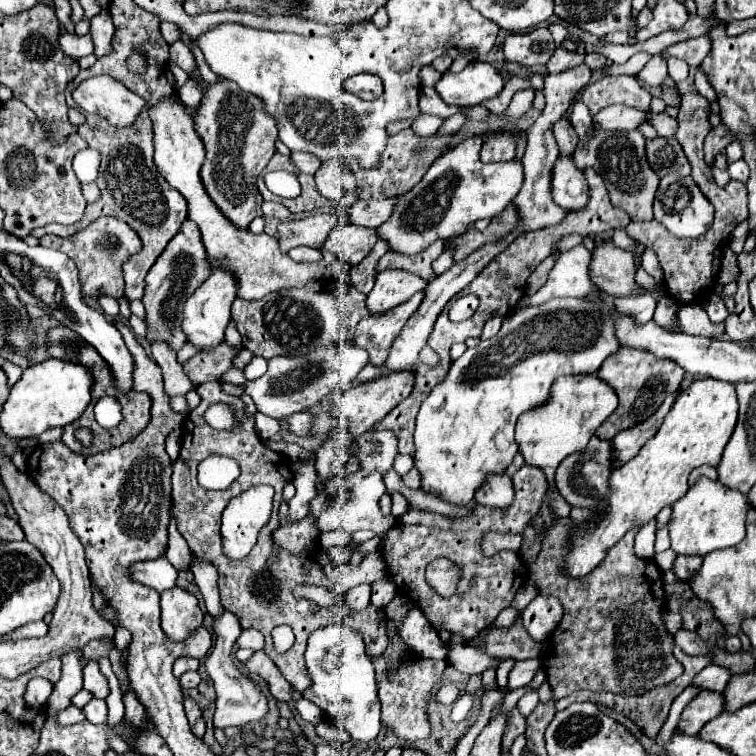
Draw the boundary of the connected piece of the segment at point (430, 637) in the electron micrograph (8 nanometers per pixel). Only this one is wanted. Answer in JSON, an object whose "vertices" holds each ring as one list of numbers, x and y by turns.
{"vertices":[[410,604,408,616,398,624,398,634,408,642,412,650,418,650,424,658,446,658,446,644,438,638,438,632,426,620,420,608]]}

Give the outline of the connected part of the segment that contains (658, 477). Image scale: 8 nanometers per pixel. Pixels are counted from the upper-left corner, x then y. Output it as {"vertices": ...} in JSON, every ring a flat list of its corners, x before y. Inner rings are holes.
{"vertices":[[704,378,682,390,656,436,650,438,630,462,612,472,610,496,594,510,572,508,570,518,578,528,572,530,572,550,566,556,566,572,574,578,586,576,604,560,626,530,648,524,664,506,680,500,688,492,686,482,694,468,702,464,718,466,724,446,734,432,736,418,738,396,734,384]]}

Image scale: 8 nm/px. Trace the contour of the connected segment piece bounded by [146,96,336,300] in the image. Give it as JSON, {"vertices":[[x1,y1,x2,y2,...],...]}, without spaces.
{"vertices":[[176,96,162,98,154,106,146,106,148,114,154,122,154,162,158,166,158,172,166,178,170,186,174,186,188,202,188,218,194,220,202,232,202,242,208,250,208,258,214,268,228,268,236,274,238,280,238,298,244,300,258,300,270,292,292,288,292,286,306,286,314,280,320,280,328,266,336,260,334,254,324,254,320,262,294,262,288,254,282,254,278,240,260,234,254,236,250,230,240,230,232,226,222,212,214,206,210,196,206,194,202,180,200,180,200,166,204,162,204,144,194,132,192,112,194,108,186,106]]}

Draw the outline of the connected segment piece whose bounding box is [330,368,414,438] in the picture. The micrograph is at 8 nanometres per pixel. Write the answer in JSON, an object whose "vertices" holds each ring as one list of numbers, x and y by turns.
{"vertices":[[402,370,402,372,390,372,390,374,382,374,380,378,376,380,370,380,370,382,364,382,364,384,356,384,352,386,350,390,342,392,340,396,340,402,336,406,336,400,334,400,334,406,332,406,332,418,346,418,348,420,348,430,350,434,356,438,360,436,362,432,370,430,376,422,380,422,398,402,402,402,404,398,410,396,414,388,414,370]]}

